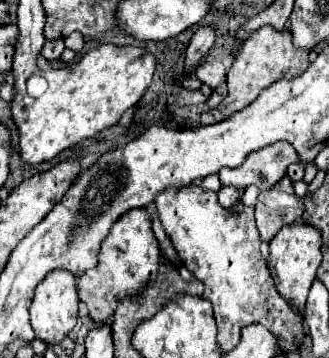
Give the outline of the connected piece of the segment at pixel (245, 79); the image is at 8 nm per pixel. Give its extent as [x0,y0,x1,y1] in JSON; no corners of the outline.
[200,26,310,126]

